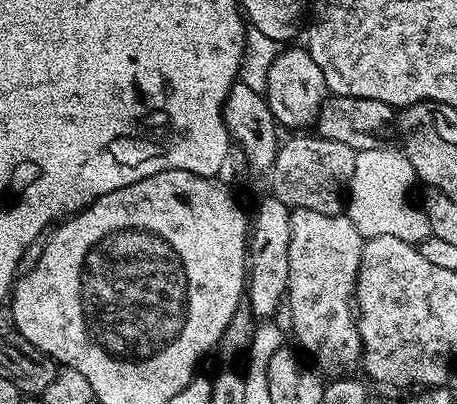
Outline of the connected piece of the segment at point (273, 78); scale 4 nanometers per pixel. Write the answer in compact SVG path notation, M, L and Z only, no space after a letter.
M287 45L279 52L279 56L273 61L271 72L267 78L267 90L265 98L276 124L280 128L286 129L291 133L303 133L308 129L316 126L319 117L319 108L327 102L329 92L327 90L327 82L325 81L325 73L321 73L321 65L317 65L317 61L313 61L313 57L306 49L306 46L291 47L295 45Z

